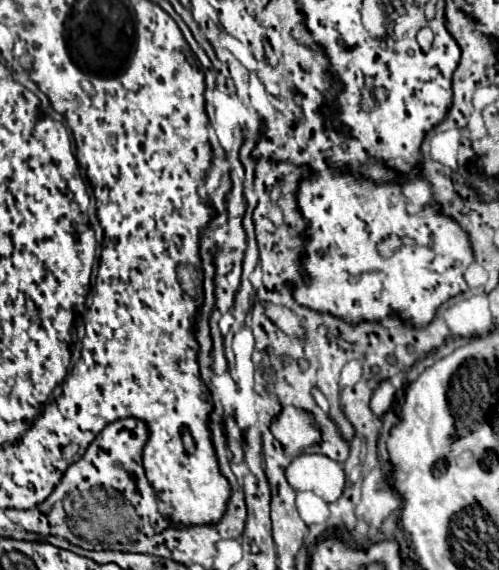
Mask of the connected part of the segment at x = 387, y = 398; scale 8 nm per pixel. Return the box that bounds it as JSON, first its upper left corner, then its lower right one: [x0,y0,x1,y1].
[370,382,394,416]

